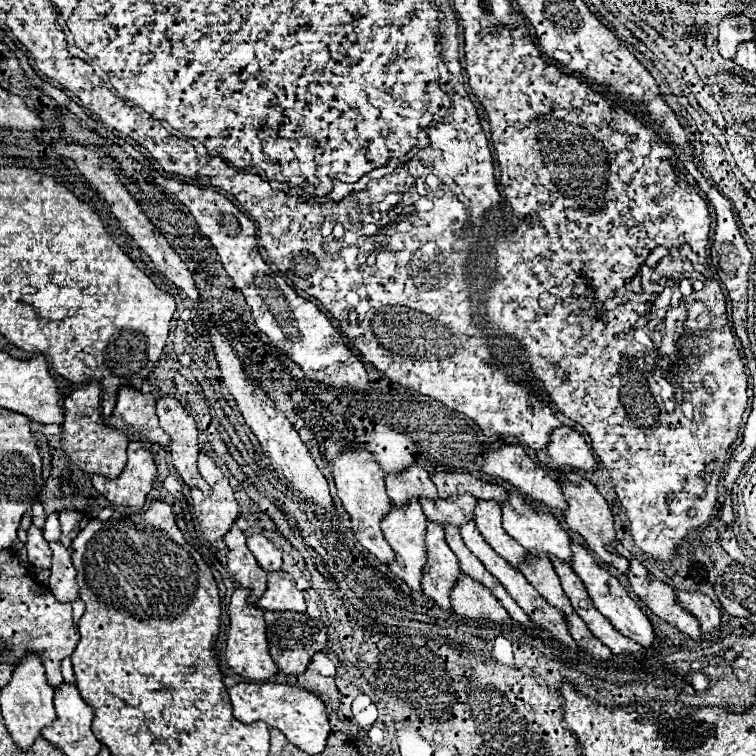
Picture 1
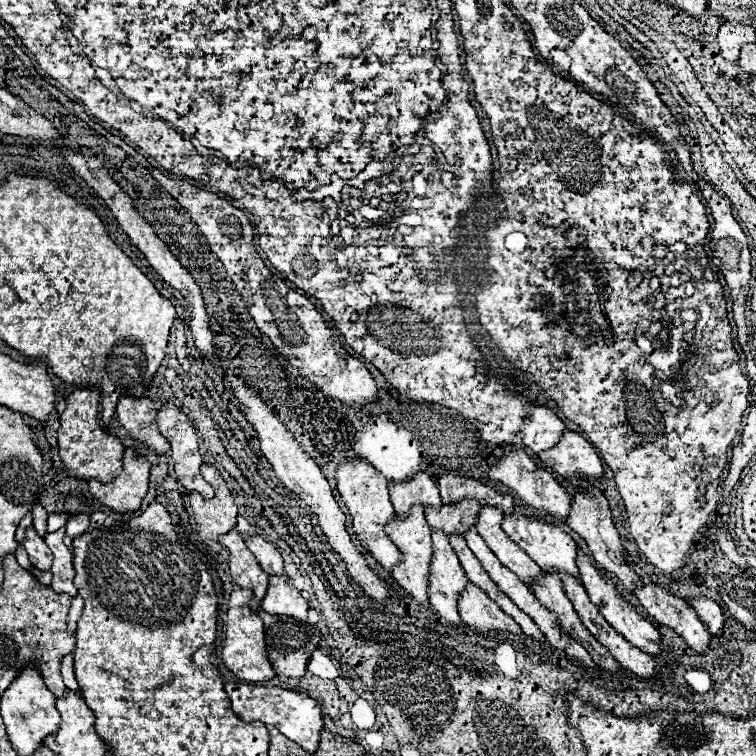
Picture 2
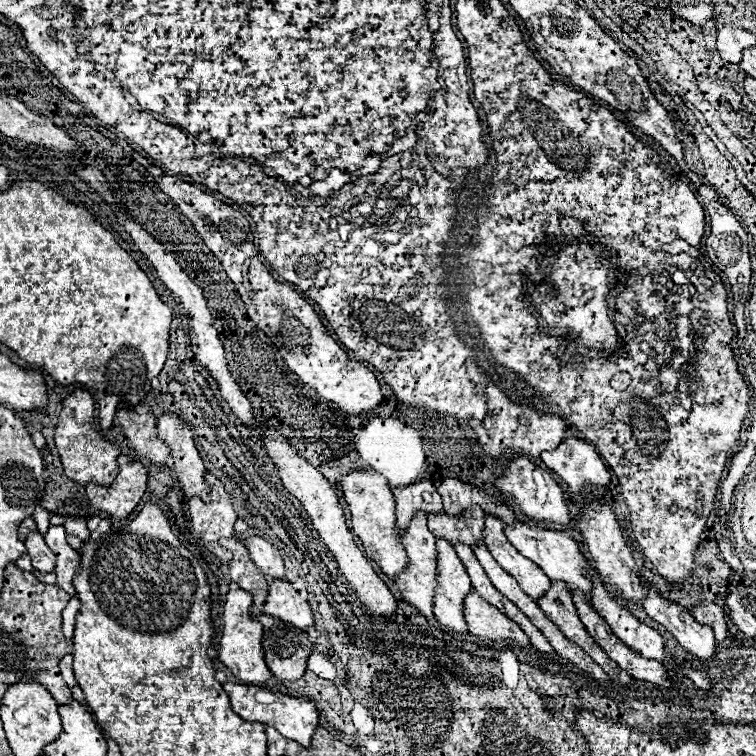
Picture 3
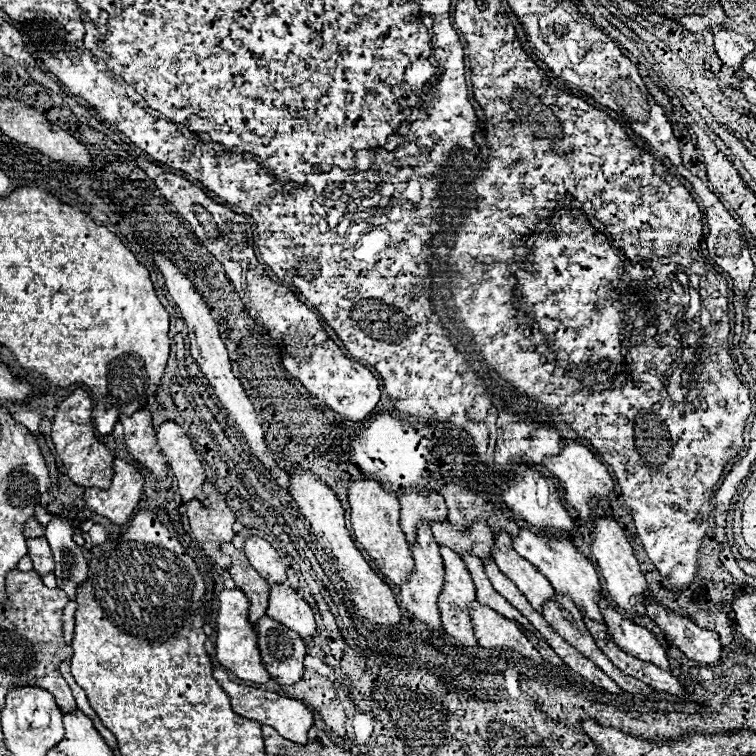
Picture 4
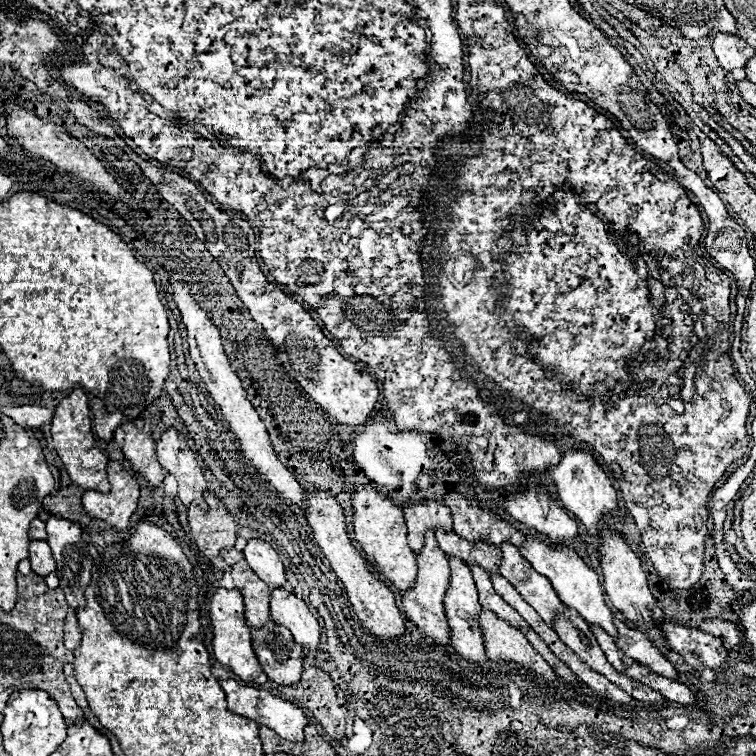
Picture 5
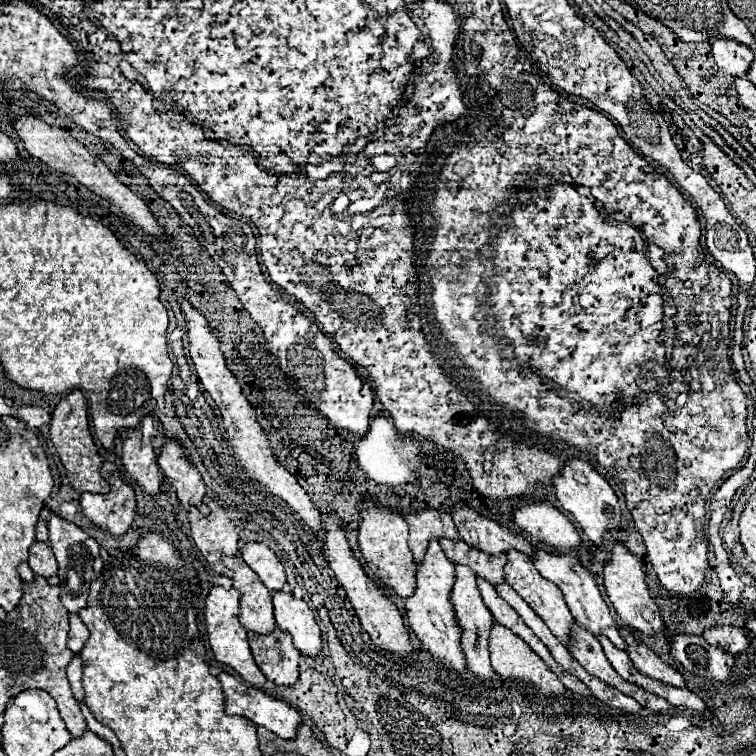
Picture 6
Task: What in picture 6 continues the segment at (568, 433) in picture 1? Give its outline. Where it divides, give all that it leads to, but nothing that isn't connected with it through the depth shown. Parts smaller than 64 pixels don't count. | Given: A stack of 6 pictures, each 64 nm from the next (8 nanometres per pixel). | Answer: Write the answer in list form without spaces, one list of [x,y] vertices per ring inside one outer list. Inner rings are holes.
[[[570,458],[552,482],[562,508],[576,518],[576,522],[582,526],[582,530],[594,544],[604,546],[604,536],[620,522],[618,498],[606,478],[598,470],[594,470],[594,466],[586,458]]]

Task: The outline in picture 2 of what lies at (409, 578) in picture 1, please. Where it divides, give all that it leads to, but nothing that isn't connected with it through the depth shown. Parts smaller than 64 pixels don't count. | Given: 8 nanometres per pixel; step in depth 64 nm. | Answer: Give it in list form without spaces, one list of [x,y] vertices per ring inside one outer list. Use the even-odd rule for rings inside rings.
[[[416,504],[414,510],[408,512],[406,518],[394,516],[388,524],[386,524],[386,534],[390,536],[390,540],[398,546],[402,558],[400,562],[392,568],[392,576],[394,580],[420,604],[428,604],[428,596],[426,596],[426,584],[428,584],[428,570],[430,570],[430,558],[432,558],[432,542],[430,542],[430,528],[426,524],[424,518],[424,508],[420,504]]]

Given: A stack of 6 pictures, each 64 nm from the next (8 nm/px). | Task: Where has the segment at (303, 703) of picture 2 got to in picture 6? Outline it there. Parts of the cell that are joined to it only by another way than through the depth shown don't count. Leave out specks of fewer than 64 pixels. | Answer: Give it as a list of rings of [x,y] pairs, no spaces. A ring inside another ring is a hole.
[[[220,674],[218,680],[222,682],[222,690],[224,690],[224,696],[226,696],[226,714],[230,714],[230,716],[234,716],[234,714],[236,716],[244,716],[244,718],[252,720],[256,726],[266,726],[270,732],[274,732],[276,736],[286,738],[286,740],[290,740],[290,738],[296,736],[296,730],[302,724],[302,718],[300,718],[300,714],[298,714],[296,708],[292,708],[286,702],[276,700],[276,698],[260,692],[258,688],[240,684],[230,674]]]

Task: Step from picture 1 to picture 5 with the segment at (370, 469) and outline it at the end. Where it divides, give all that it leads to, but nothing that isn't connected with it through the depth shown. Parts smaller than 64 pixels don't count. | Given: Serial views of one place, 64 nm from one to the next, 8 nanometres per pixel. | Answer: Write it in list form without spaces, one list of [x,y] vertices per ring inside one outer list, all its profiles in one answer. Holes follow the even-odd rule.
[[[362,486],[352,496],[354,506],[354,534],[360,542],[366,558],[374,562],[378,574],[392,582],[398,590],[408,590],[416,580],[416,558],[406,542],[406,526],[402,508],[396,506],[388,496],[380,494],[374,486]]]

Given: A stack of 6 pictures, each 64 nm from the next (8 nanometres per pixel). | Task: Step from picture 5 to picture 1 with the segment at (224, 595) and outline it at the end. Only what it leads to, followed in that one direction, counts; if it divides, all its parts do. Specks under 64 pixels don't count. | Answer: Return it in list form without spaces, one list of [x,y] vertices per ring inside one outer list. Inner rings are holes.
[[[248,588],[236,590],[230,600],[230,630],[228,630],[228,642],[226,642],[226,660],[230,668],[234,668],[236,674],[250,678],[250,680],[268,680],[278,672],[274,660],[268,652],[268,640],[266,640],[266,624],[264,624],[264,610],[248,604]]]

